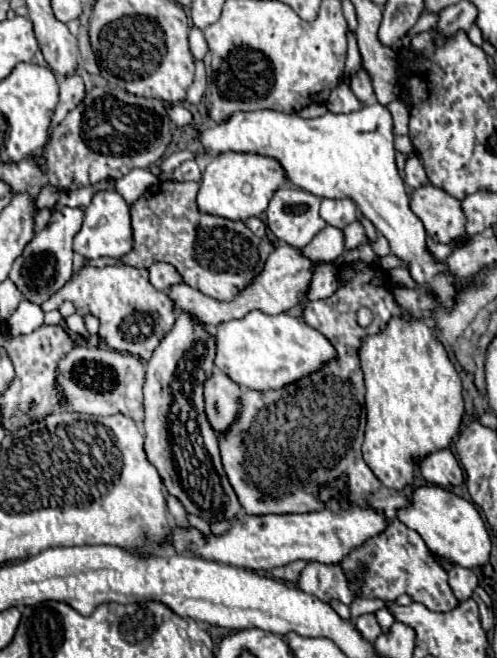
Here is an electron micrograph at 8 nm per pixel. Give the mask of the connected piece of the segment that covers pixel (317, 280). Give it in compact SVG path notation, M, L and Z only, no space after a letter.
M318 263L314 267L310 287L306 291L306 301L314 299L326 299L330 297L338 287L338 273L332 263Z

